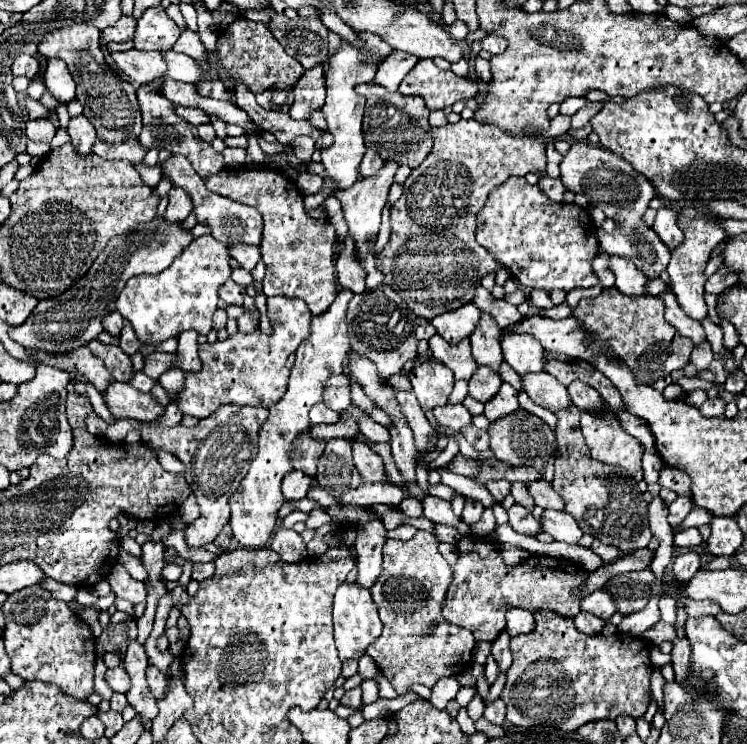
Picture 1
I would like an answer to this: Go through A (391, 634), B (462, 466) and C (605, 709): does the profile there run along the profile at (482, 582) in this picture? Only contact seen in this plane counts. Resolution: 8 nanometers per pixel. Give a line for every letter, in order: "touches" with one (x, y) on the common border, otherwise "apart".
A: touches (445, 618)
B: apart
C: touches (553, 612)

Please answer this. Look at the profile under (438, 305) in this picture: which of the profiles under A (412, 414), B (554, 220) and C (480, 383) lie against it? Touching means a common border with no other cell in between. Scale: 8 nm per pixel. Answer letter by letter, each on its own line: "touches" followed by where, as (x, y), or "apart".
A: apart
B: touches (481, 209)
C: apart

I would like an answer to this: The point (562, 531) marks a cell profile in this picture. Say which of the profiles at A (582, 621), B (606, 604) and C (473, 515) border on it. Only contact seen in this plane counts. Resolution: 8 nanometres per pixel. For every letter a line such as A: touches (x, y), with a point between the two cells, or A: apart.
A: apart
B: apart
C: apart

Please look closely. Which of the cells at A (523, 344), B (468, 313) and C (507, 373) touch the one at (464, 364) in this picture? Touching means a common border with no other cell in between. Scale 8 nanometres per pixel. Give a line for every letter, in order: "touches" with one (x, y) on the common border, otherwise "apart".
A: apart
B: touches (448, 341)
C: apart

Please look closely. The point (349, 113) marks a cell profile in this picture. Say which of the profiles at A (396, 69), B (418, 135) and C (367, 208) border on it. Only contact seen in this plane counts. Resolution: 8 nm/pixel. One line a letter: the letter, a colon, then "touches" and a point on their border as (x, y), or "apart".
A: touches (379, 62)
B: touches (364, 110)
C: touches (350, 185)

